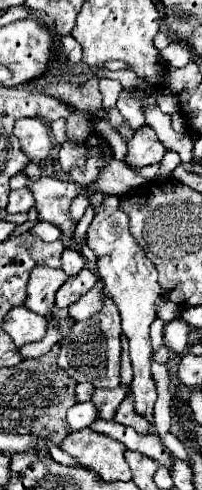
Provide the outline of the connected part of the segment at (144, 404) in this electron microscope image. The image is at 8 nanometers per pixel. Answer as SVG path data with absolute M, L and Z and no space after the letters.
M110 195L104 199L102 207L96 209L96 215L88 227L88 247L96 253L96 269L100 279L104 281L104 291L114 299L120 317L122 317L122 331L130 341L130 361L134 369L132 381L132 395L134 395L134 409L138 415L146 417L150 423L154 419L154 403L156 403L156 385L150 373L150 323L156 319L156 305L160 303L160 285L158 285L158 271L154 263L146 257L142 247L138 247L136 239L130 235L126 213L118 207L120 197Z

